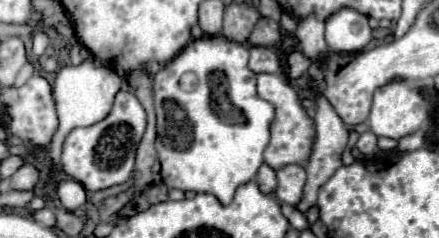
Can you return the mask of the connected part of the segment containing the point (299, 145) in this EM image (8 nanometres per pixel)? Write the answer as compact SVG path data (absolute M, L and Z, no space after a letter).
M259 73L257 75L257 93L259 93L261 99L275 105L275 119L271 123L271 141L269 141L269 145L265 149L265 163L271 169L279 169L279 167L289 165L289 163L305 165L309 155L311 155L315 125L307 117L305 109L301 107L295 89L275 73Z

